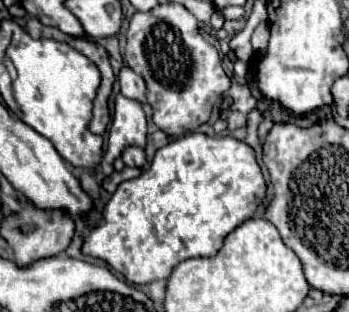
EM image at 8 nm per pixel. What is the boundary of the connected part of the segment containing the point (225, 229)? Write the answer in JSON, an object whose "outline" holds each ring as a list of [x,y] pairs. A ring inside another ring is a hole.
{"outline":[[[192,132],[192,134],[186,134],[186,136],[180,136],[172,142],[168,142],[164,148],[160,148],[150,164],[150,168],[146,168],[138,178],[134,180],[128,180],[128,182],[122,182],[116,192],[112,194],[112,198],[106,202],[104,210],[102,210],[102,220],[98,224],[94,224],[88,232],[88,236],[84,236],[82,240],[82,254],[86,256],[92,256],[92,258],[98,258],[98,260],[104,260],[112,270],[120,272],[130,284],[150,284],[154,280],[166,280],[172,272],[172,268],[188,258],[198,258],[198,256],[216,256],[218,250],[222,248],[224,244],[224,238],[234,230],[238,228],[244,220],[252,218],[254,210],[258,208],[258,204],[262,202],[264,198],[264,192],[266,192],[266,186],[264,186],[264,176],[262,176],[262,170],[260,166],[256,164],[256,158],[254,158],[254,150],[236,140],[236,138],[230,138],[230,136],[206,136],[206,134],[200,134],[200,132]]]}

